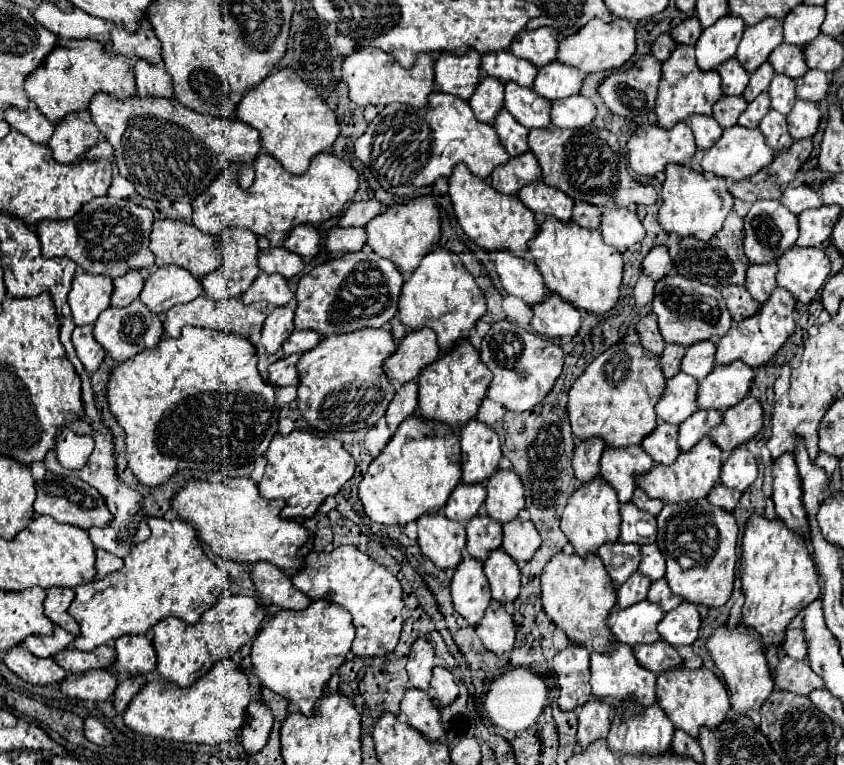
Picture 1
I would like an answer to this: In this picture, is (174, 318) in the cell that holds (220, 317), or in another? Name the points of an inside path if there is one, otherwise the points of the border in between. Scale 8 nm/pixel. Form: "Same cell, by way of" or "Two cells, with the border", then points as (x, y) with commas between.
Same cell, by way of (197, 322)

